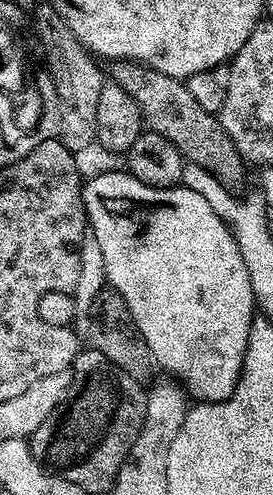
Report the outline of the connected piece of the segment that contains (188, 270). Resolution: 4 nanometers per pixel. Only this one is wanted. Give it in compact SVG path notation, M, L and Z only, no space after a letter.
M125 169L106 170L103 174L96 175L95 178L87 177L82 183L82 203L86 209L89 233L96 236L96 244L100 244L101 255L104 256L102 271L106 274L109 289L114 290L127 302L128 311L131 313L140 336L147 341L153 361L159 367L162 365L168 371L181 376L184 380L180 380L186 387L189 397L199 403L223 402L225 398L230 398L242 375L242 365L248 348L248 332L256 317L256 303L252 280L248 276L248 264L244 264L244 256L226 221L216 212L212 212L212 204L208 204L208 200L204 200L204 196L199 192L194 192L192 188L181 184L169 188L156 188L136 180Z

